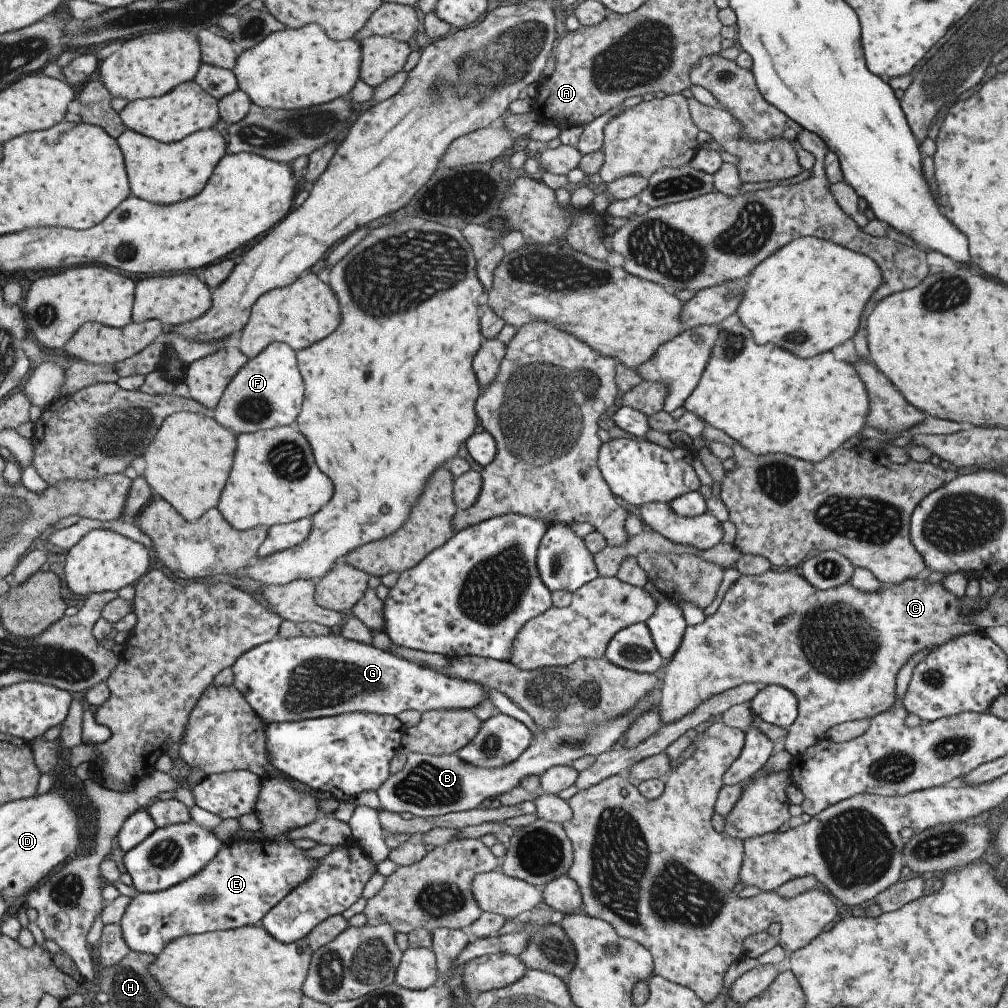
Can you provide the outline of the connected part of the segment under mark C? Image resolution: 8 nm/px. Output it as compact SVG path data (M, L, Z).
M787 568L779 569L778 572L777 570L769 569L763 574L753 576L739 573L738 578L731 583L724 593L716 612L705 618L698 625L693 623L687 625L680 645L671 657L669 664L667 664L665 674L658 687L656 711L660 720L660 726L677 722L682 716L689 714L708 698L740 684L760 682L764 685L777 685L789 690L797 699L795 720L788 726L785 738L783 738L784 750L795 758L796 755L805 752L808 746L824 738L828 728L834 727L839 723L870 719L883 711L887 711L894 701L896 676L900 668L909 662L915 653L919 653L924 649L933 650L938 645L942 645L956 636L980 631L978 626L973 621L968 620L968 616L960 611L963 597L947 592L942 587L942 583L929 583L925 579L924 576L920 575L902 580L897 584L882 585L881 590L877 590L877 592L864 592L855 589L849 581L827 590L821 590L809 584L801 575Z

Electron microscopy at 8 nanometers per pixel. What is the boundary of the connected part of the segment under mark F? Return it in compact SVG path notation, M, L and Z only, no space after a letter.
M272 342L235 373L212 409L212 418L237 434L252 433L291 424L299 414L304 388L295 364L294 350L285 343Z

